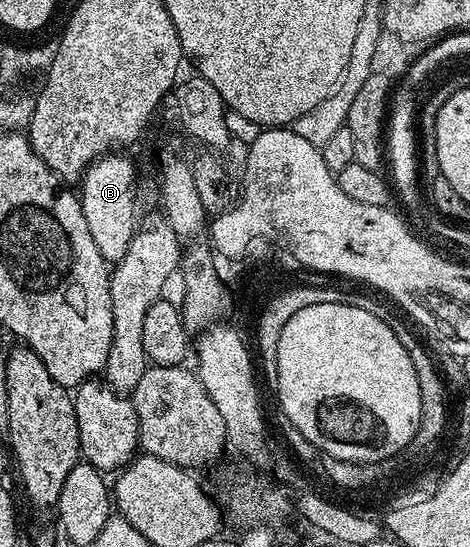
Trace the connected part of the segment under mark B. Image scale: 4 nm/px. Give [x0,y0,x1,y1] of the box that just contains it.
[79,155,137,263]

